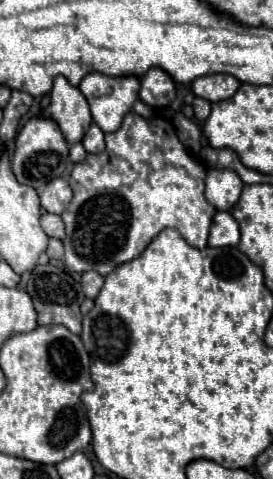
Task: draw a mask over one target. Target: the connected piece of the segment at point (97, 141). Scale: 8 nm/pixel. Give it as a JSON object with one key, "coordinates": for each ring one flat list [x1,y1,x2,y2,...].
{"coordinates":[[92,124,90,130,88,130,88,134,84,136,82,144,84,144,86,152,90,152,90,154,102,152,104,150,104,132,96,124]]}

